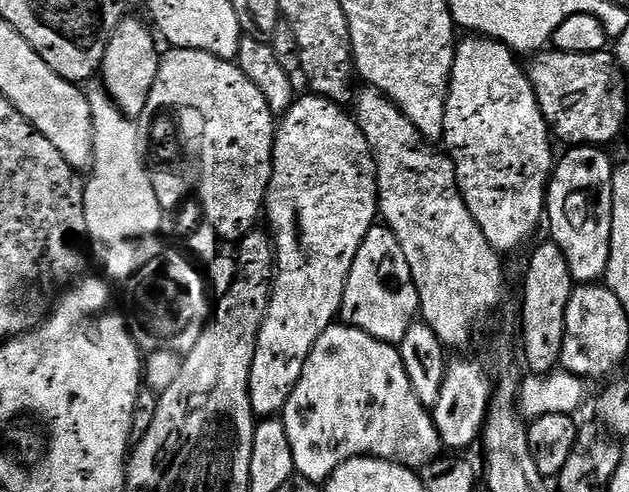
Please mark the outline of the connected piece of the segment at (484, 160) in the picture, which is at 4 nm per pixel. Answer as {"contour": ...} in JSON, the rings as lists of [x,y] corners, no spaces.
{"contour":[[[467,35],[455,47],[451,82],[447,88],[442,144],[455,162],[455,178],[459,194],[465,199],[473,219],[481,227],[485,239],[500,254],[508,255],[523,245],[545,221],[547,187],[553,172],[551,145],[553,137],[547,120],[535,98],[531,78],[519,66],[520,58],[500,41],[482,35]]]}

